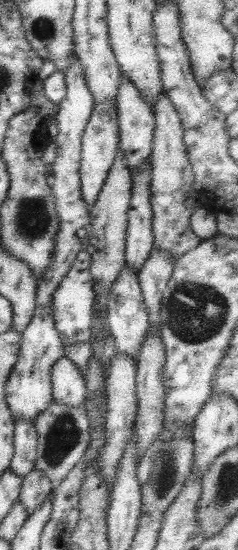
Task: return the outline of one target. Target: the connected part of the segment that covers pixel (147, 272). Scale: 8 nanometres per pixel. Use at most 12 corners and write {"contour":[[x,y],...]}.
{"contour":[[153,248],[137,274],[149,321],[159,327],[177,258]]}

